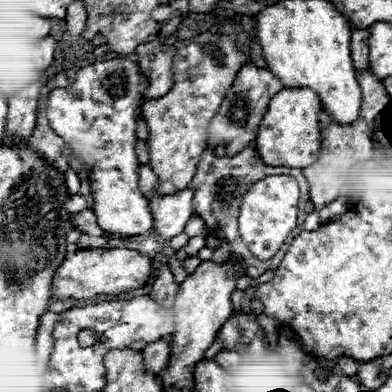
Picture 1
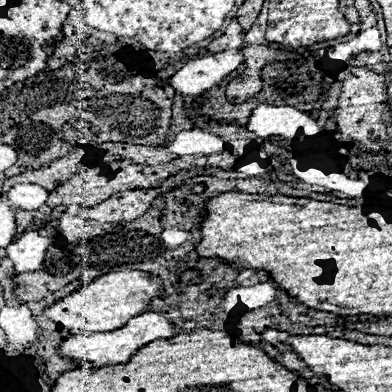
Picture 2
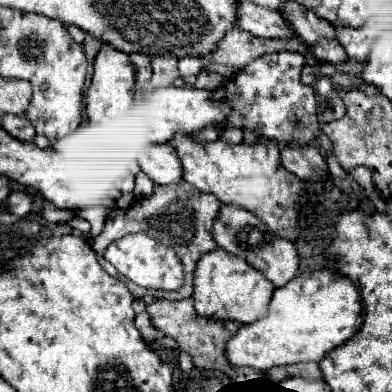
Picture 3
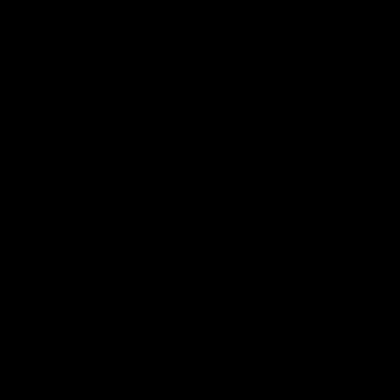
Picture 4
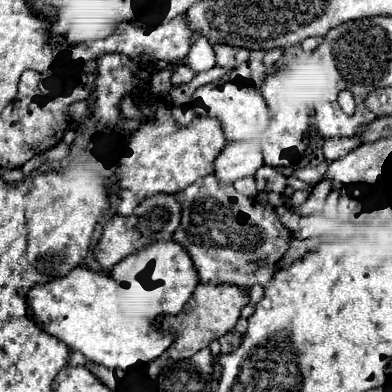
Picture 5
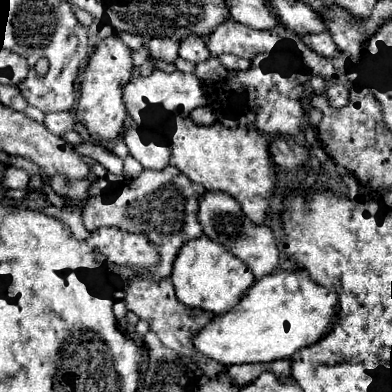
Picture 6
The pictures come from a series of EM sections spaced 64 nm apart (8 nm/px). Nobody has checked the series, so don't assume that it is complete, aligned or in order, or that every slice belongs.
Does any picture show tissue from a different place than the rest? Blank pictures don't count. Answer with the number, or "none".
2

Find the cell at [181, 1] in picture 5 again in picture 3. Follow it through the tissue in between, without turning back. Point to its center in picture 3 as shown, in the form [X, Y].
[265, 23]

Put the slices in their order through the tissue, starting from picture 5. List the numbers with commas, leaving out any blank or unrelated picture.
5, 6, 3, 1

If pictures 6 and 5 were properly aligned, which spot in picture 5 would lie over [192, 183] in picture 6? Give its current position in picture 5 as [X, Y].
[184, 192]

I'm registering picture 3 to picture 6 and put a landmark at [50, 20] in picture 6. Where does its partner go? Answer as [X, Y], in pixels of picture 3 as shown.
[49, 41]

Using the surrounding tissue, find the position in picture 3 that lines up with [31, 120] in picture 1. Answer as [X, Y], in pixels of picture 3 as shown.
[271, 35]

